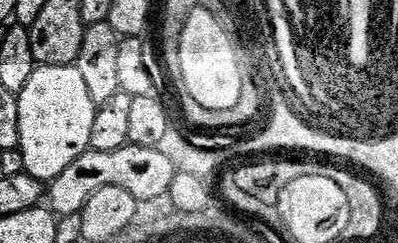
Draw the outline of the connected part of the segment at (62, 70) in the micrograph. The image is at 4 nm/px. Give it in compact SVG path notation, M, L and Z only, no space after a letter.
M36 67L33 78L25 82L25 90L18 93L19 102L19 147L23 153L25 171L33 178L52 182L75 161L80 154L91 148L93 122L97 106L89 98L85 78L78 67Z

